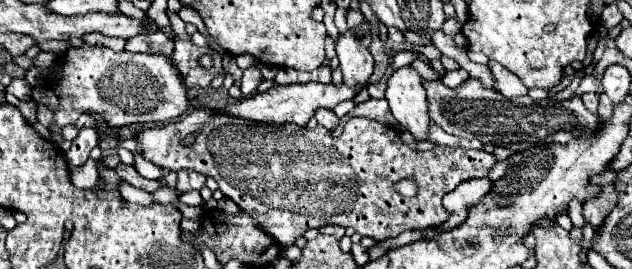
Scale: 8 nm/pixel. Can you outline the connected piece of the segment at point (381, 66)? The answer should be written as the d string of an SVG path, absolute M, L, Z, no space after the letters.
M372 30L370 52L374 56L374 72L372 72L370 80L368 80L368 84L374 84L374 82L378 82L384 76L384 72L388 68L388 52L384 48L384 42L380 40L380 32L376 32L376 30Z

